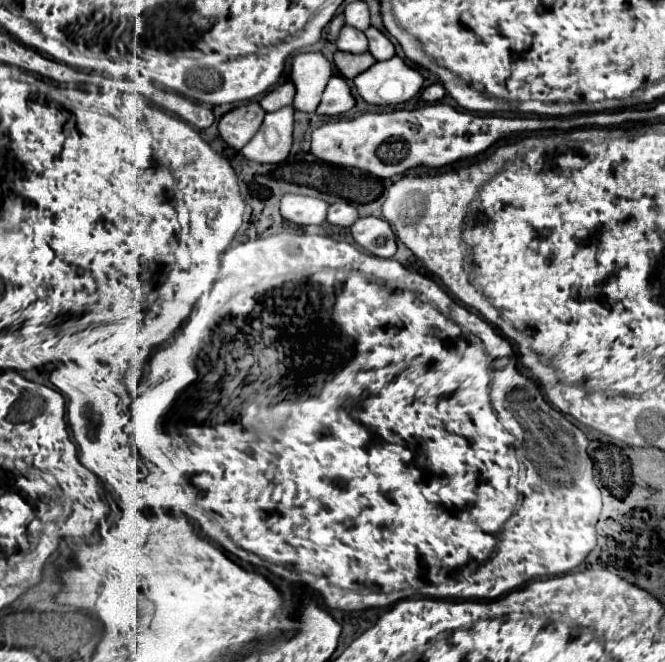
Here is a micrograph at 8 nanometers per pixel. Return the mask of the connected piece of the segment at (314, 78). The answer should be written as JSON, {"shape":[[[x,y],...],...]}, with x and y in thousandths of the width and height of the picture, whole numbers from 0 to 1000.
{"shape":[[[450,80],[438,89],[438,125],[444,128],[441,165],[471,171],[498,116],[498,98],[483,80]]]}

